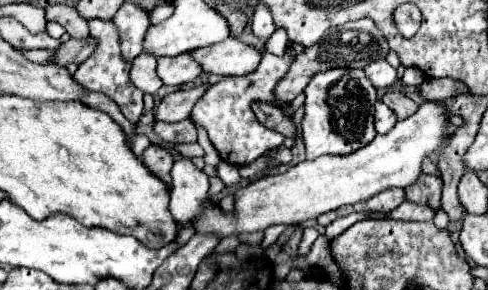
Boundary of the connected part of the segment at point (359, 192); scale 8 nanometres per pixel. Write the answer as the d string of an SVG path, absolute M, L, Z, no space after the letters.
M426 102L410 118L396 122L388 134L378 134L370 144L348 156L320 156L316 160L304 160L292 166L284 174L264 176L236 192L236 212L228 214L216 204L202 206L208 196L209 178L204 170L198 170L190 158L180 158L172 166L172 196L170 212L180 226L188 220L196 226L198 234L216 232L220 238L242 232L266 230L272 224L298 224L310 218L318 218L324 212L336 210L346 204L364 202L378 192L400 186L410 186L418 174L422 160L434 154L448 140L446 130L450 120L446 106L438 102Z

